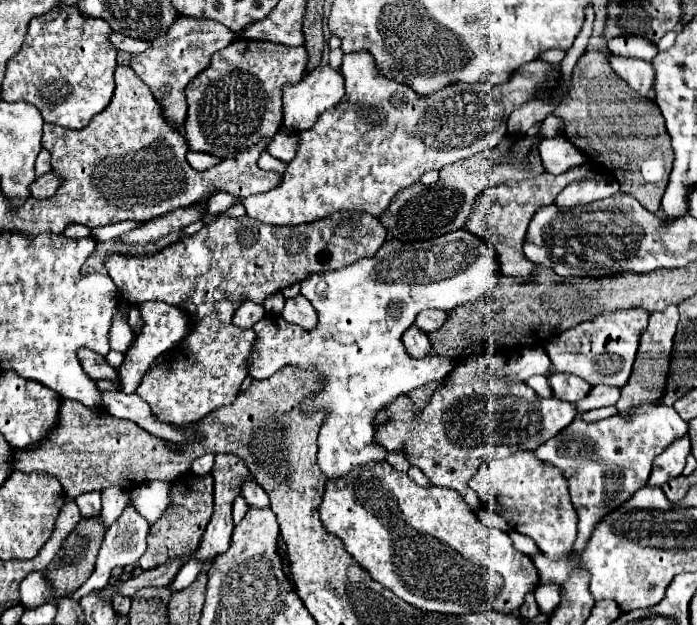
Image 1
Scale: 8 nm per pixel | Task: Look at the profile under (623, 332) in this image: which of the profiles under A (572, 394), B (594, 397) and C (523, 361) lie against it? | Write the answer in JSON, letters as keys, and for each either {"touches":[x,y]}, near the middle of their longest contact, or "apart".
{"A":{"touches":[575,375]},"B":{"touches":[607,384]},"C":{"touches":[547,354]}}

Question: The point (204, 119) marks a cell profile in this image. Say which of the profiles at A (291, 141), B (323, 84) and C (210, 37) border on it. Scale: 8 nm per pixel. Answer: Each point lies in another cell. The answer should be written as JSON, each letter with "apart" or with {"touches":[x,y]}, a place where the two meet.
{"A":{"touches":[274,135]},"B":{"touches":[282,95]},"C":{"touches":[197,75]}}

